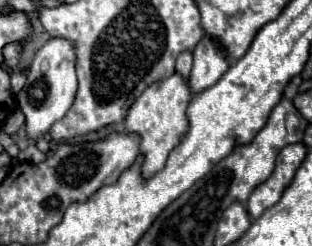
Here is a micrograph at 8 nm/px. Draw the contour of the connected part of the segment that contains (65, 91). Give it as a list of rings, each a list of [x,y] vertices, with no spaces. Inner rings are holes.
[[[50,38],[34,56],[30,72],[28,72],[28,80],[22,88],[22,92],[18,92],[16,102],[18,106],[22,104],[22,112],[26,116],[26,132],[32,138],[40,138],[44,136],[50,126],[64,118],[64,114],[70,110],[74,96],[76,96],[76,46],[68,40],[68,38]]]

